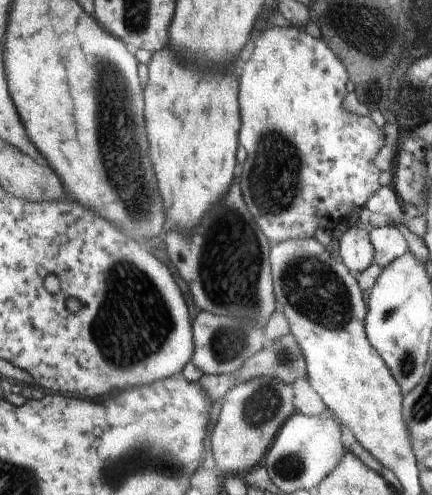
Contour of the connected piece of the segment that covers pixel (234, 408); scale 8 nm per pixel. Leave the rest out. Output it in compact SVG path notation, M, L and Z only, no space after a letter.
M252 378L227 392L212 436L214 458L224 475L243 475L246 473L244 468L252 468L264 458L272 440L275 440L288 418L294 414L292 398L292 386L277 378Z

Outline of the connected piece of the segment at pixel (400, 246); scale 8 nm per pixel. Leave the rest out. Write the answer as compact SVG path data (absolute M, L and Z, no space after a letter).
M392 224L373 228L371 242L376 250L376 262L373 263L382 269L396 261L396 258L400 258L406 250L409 250L404 235Z

